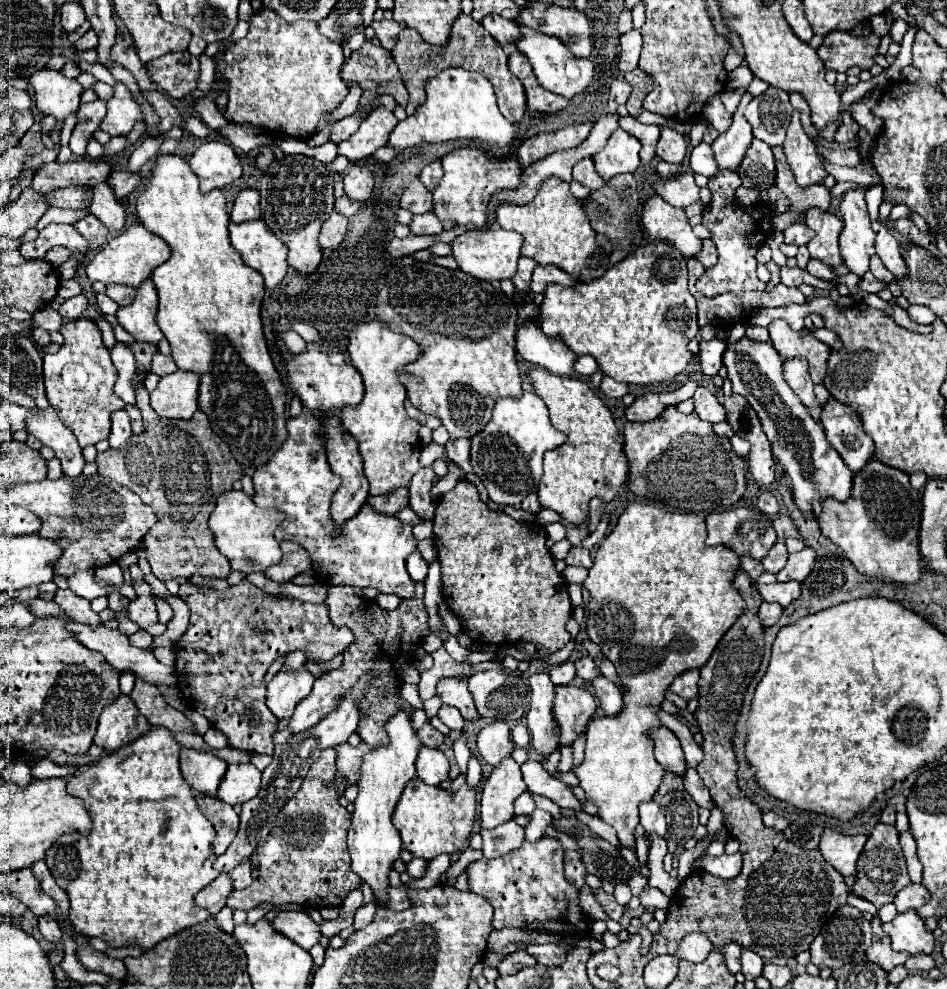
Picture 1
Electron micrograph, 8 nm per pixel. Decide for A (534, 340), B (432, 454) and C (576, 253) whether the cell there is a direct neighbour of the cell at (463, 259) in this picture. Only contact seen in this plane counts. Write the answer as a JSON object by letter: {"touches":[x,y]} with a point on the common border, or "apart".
{"A":"apart","B":"apart","C":{"touches":[514,231]}}

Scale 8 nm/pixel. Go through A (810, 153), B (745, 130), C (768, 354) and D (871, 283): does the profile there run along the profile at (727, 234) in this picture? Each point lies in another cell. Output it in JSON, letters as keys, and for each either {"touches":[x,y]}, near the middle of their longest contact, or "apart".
{"A":"apart","B":{"touches":[727,168]},"C":"apart","D":"apart"}

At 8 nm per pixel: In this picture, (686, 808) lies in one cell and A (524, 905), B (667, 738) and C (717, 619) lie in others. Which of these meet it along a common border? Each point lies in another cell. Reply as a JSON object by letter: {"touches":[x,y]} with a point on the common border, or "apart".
{"A":"apart","B":{"touches":[674,774]},"C":{"touches":[658,786]}}

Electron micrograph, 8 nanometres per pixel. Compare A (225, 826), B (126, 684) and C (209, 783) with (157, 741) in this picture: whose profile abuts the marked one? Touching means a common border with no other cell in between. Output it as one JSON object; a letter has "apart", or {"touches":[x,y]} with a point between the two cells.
{"A":{"touches":[209,822]},"B":"apart","C":{"touches":[181,773]}}

